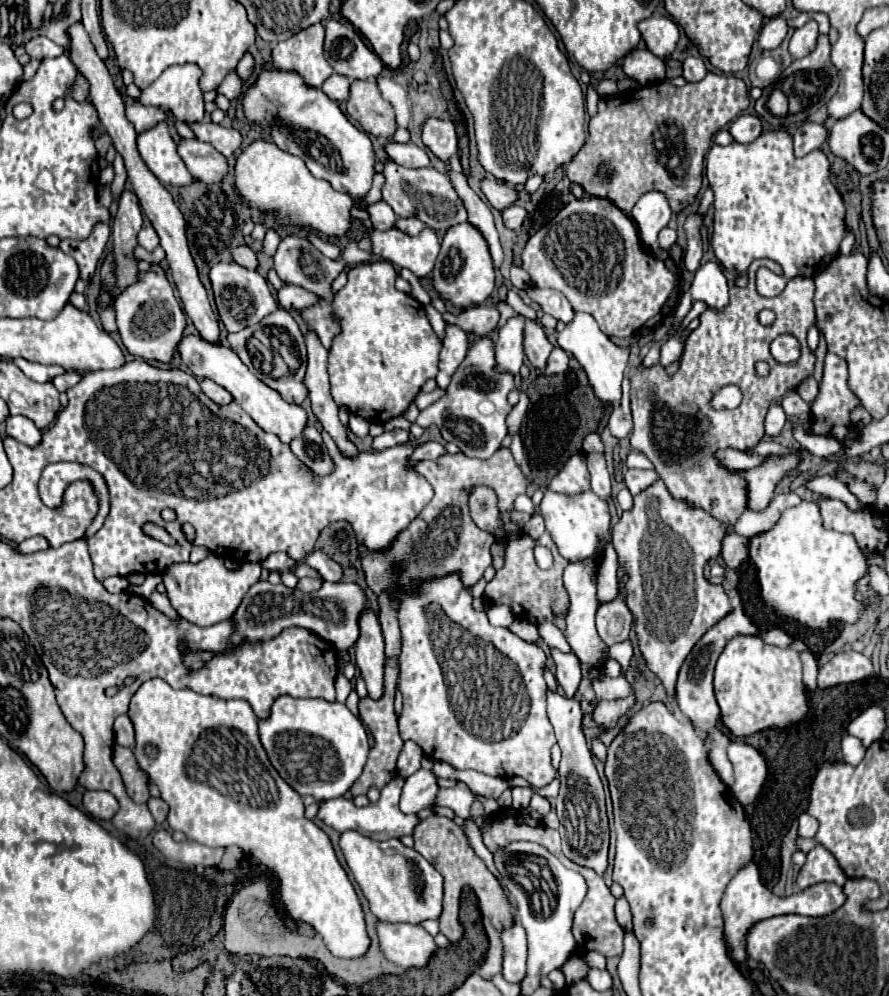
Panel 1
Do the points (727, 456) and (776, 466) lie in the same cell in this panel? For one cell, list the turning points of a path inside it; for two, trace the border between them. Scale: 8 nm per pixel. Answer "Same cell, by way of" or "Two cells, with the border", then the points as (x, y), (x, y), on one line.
Two cells, with the border (739, 472), (747, 469), (757, 468), (758, 466), (764, 465), (771, 458), (771, 456)

